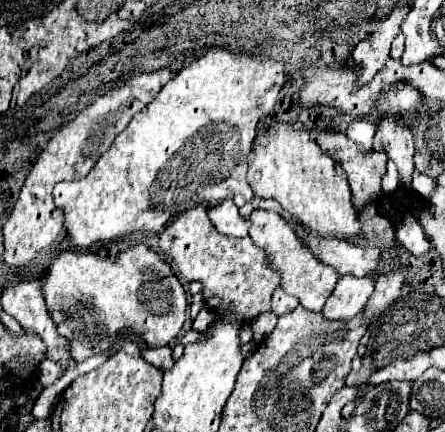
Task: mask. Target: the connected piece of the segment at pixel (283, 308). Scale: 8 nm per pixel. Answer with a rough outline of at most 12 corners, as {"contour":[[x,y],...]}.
{"contour":[[281,287],[271,299],[271,313],[277,317],[299,305],[297,297],[289,297]]}

